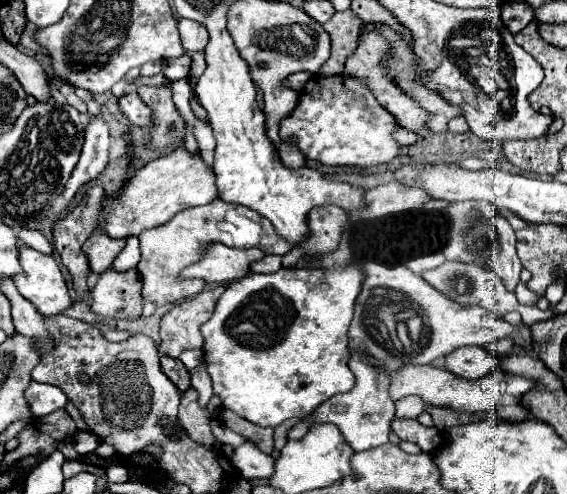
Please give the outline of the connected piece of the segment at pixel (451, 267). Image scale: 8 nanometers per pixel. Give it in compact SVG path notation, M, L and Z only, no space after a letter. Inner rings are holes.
M445 262L443 266L429 270L423 274L423 278L441 294L445 294L447 298L455 300L457 304L465 304L465 306L481 306L487 312L493 312L493 316L503 316L507 312L513 312L517 298L515 294L507 292L503 282L499 280L499 276L493 270L475 266L475 264L459 264L459 262Z

